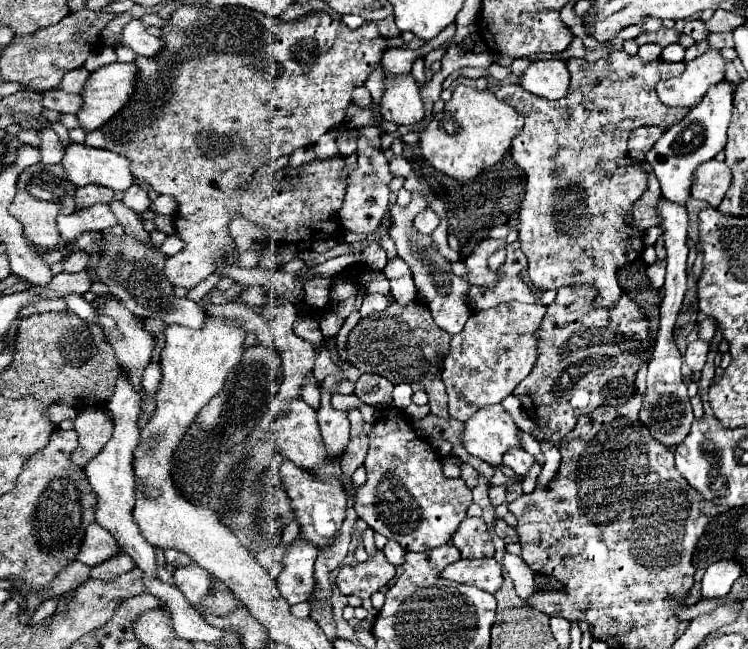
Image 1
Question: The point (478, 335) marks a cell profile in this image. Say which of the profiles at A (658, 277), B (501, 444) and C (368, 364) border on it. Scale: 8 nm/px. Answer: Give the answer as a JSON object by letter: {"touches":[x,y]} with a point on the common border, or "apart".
{"A":"apart","B":{"touches":[479,408]},"C":{"touches":[441,378]}}

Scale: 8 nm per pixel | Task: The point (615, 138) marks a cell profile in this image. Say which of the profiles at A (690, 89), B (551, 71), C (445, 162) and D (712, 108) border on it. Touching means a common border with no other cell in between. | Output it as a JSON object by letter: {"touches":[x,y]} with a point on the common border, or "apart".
{"A":{"touches":[669,78]},"B":{"touches":[545,97]},"C":{"touches":[517,111]},"D":{"touches":[679,120]}}

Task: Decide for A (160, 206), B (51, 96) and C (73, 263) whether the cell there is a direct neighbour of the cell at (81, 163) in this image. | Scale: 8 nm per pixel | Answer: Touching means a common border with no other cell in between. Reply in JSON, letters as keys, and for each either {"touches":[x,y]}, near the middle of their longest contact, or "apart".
{"A":"apart","B":"apart","C":"apart"}

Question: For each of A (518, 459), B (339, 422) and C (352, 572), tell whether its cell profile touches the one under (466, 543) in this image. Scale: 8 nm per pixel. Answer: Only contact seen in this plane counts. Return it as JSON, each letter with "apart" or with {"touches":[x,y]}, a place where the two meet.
{"A":"apart","B":"apart","C":"apart"}

